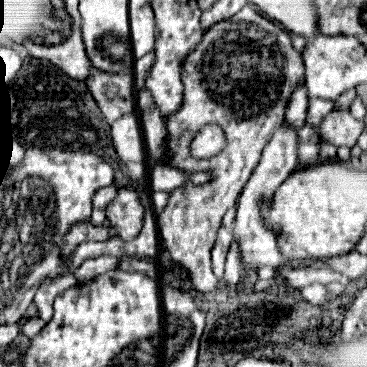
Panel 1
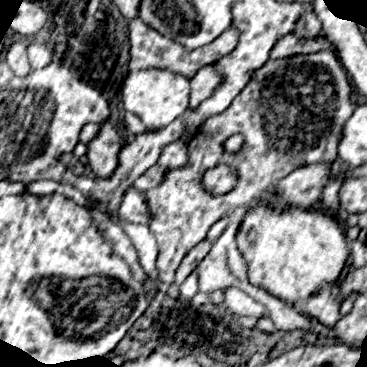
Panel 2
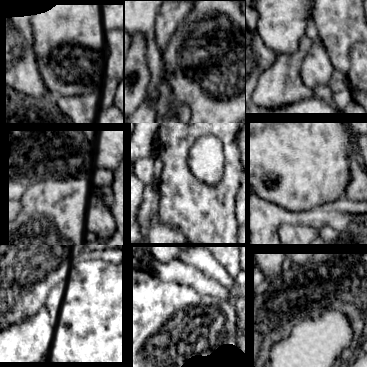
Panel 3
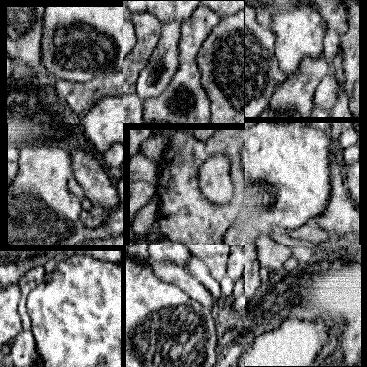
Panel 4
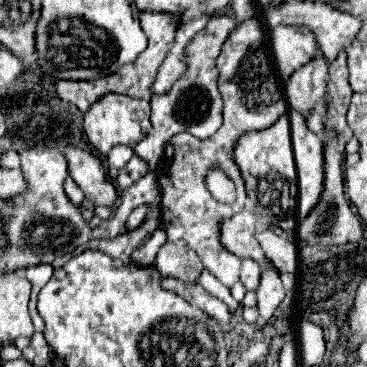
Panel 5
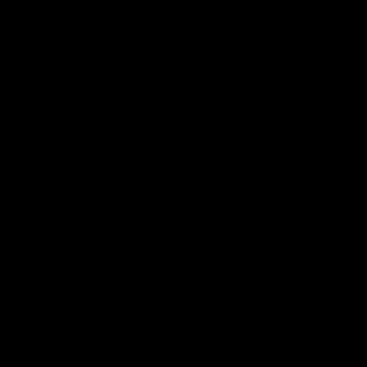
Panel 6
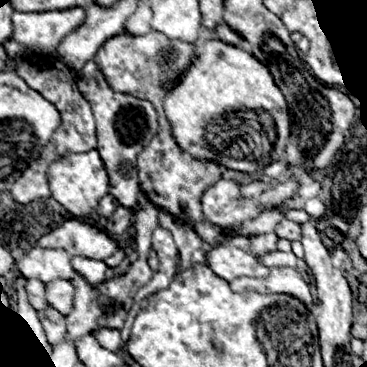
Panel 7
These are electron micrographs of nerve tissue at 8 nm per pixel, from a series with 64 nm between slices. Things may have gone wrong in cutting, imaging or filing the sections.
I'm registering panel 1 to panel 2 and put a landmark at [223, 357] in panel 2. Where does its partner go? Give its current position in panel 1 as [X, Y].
[301, 332]

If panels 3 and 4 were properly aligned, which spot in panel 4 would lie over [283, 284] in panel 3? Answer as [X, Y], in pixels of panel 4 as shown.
[256, 289]

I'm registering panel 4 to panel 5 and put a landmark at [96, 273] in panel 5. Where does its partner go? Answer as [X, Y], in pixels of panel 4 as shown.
[87, 275]

